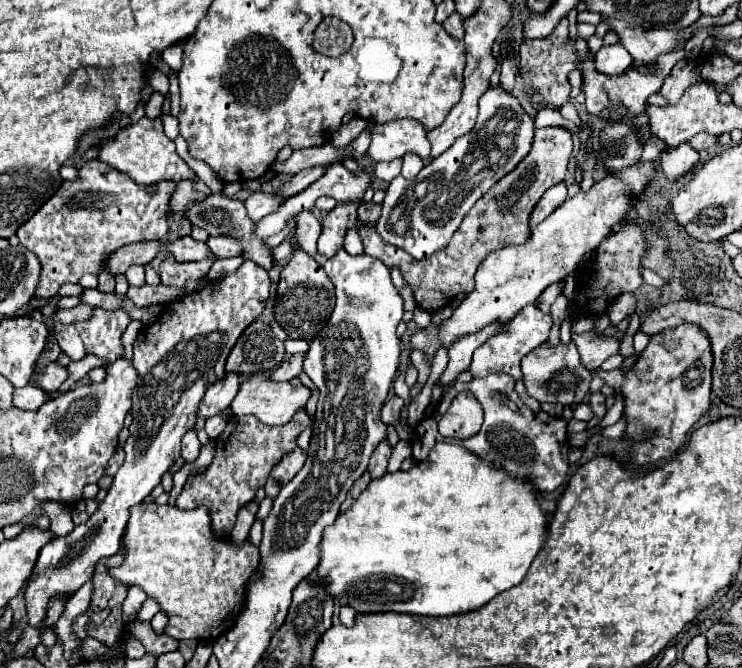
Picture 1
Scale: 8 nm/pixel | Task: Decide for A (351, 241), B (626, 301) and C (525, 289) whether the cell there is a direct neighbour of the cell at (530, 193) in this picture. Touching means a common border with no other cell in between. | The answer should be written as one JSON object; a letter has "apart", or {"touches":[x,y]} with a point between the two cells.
{"A":{"touches":[360,238]},"B":"apart","C":{"touches":[491,252]}}

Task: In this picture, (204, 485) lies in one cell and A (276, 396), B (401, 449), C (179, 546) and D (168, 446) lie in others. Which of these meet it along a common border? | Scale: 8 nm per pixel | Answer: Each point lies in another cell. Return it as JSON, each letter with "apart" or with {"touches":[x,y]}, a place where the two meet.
{"A":{"touches":[265,422]},"B":"apart","C":{"touches":[209,518]},"D":"apart"}

